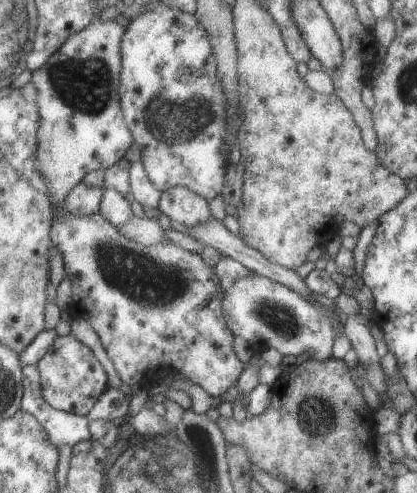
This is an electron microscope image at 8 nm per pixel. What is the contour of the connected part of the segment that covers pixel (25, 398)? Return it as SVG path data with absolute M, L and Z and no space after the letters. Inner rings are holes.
M21 365L23 393L19 408L36 419L52 445L74 445L91 440L89 422L84 416L53 409L41 395L39 372L35 365Z

